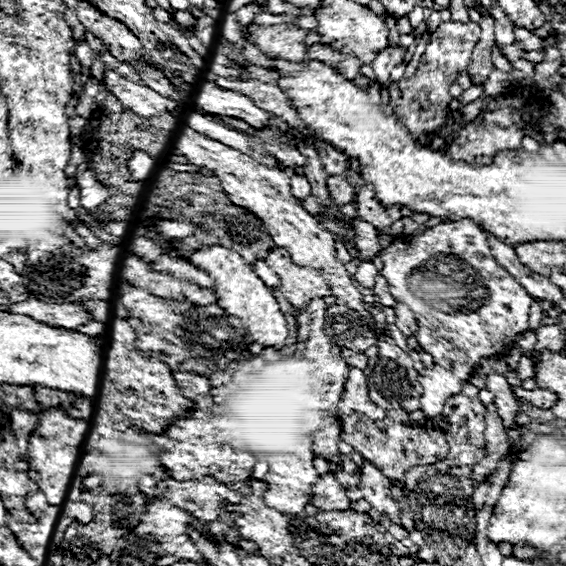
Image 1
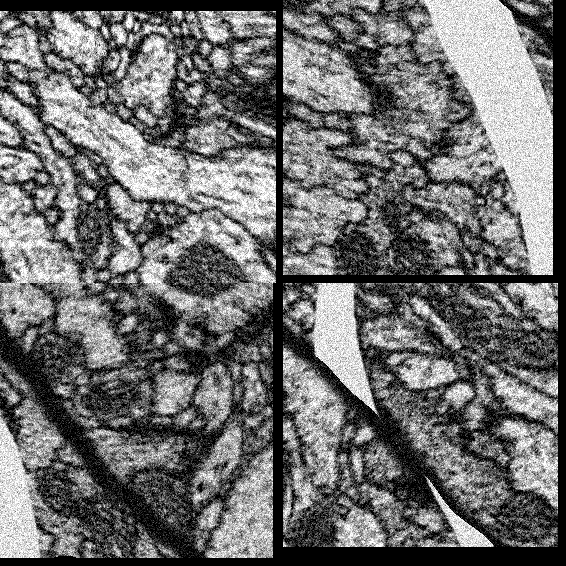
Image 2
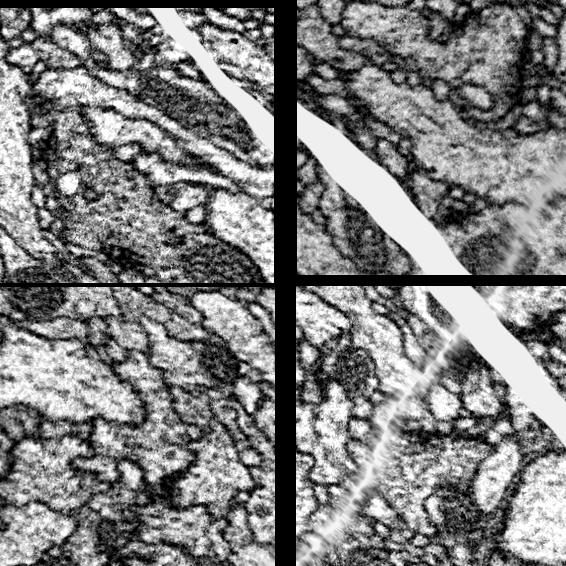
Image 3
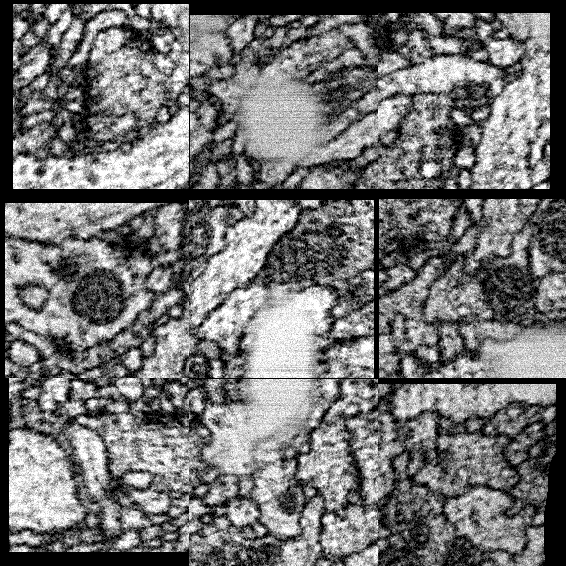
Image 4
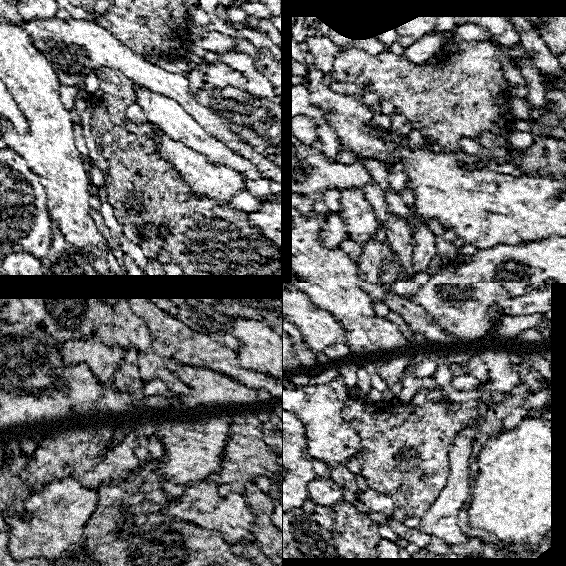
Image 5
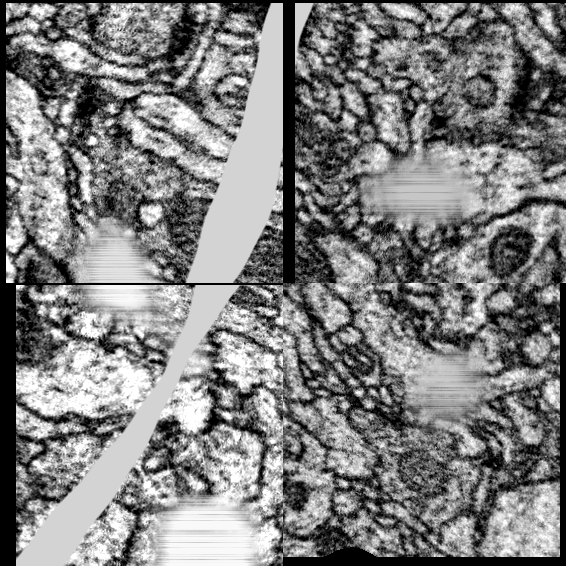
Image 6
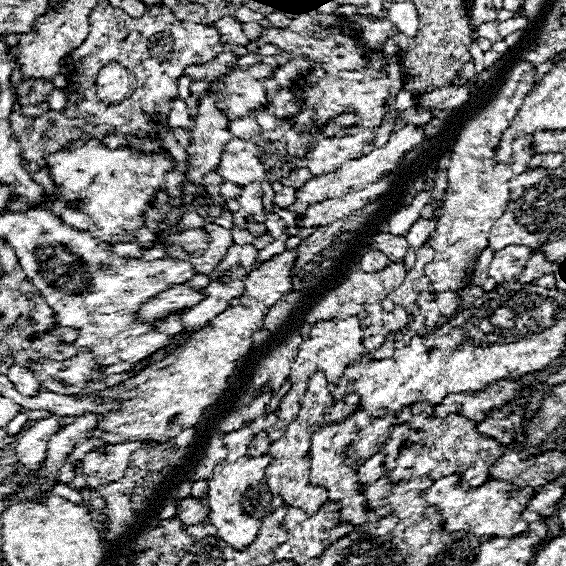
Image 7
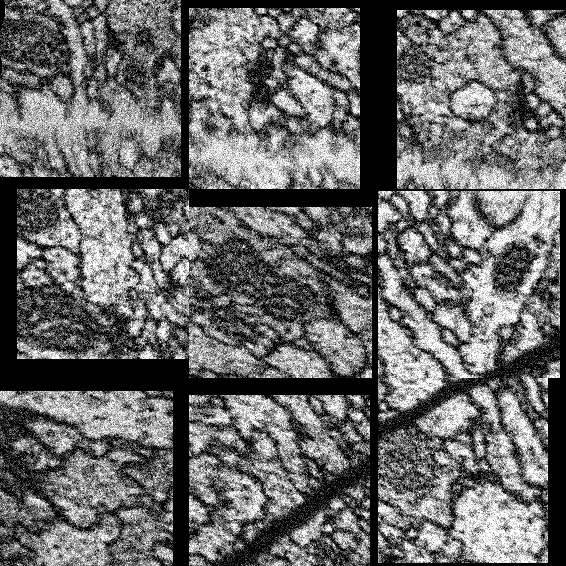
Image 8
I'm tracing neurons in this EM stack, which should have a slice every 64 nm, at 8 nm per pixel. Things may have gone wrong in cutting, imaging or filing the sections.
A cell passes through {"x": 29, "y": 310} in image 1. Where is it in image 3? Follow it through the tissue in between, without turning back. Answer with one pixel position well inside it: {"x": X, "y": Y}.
{"x": 65, "y": 328}

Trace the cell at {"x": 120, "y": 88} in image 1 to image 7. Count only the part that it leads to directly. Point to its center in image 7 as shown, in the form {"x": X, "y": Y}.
{"x": 359, "y": 173}

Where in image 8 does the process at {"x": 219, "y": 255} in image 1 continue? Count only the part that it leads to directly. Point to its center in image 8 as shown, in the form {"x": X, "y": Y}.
{"x": 308, "y": 368}

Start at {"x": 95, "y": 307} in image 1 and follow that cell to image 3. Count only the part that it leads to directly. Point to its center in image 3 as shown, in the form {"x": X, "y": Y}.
{"x": 97, "y": 329}

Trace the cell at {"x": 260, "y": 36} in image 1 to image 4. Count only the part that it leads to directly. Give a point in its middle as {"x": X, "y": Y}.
{"x": 228, "y": 92}

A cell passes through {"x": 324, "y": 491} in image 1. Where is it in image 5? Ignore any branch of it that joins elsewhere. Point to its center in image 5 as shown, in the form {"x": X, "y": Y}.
{"x": 324, "y": 492}

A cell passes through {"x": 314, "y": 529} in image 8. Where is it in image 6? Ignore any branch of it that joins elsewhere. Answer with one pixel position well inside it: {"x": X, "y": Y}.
{"x": 306, "y": 498}

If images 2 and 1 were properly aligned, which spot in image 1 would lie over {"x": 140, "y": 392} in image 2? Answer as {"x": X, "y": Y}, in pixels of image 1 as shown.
{"x": 411, "y": 381}

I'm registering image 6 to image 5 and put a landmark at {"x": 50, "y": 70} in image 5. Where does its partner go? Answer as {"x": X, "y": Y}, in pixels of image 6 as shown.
{"x": 36, "y": 89}

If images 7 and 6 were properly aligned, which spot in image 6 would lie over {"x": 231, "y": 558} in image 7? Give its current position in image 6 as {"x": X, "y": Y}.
{"x": 316, "y": 552}

